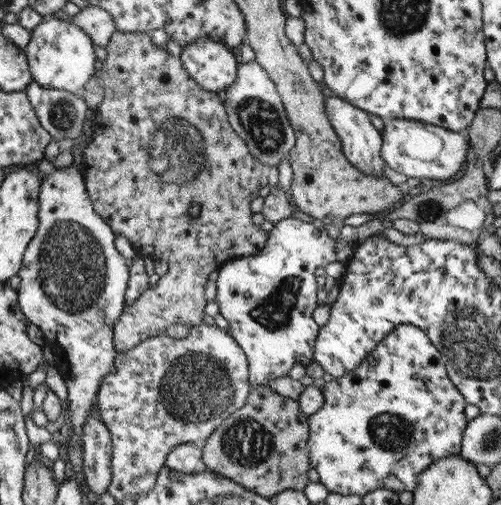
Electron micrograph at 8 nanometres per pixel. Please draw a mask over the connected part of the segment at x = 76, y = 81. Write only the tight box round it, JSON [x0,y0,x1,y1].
[22,17,96,98]

